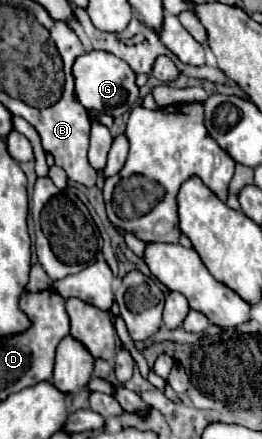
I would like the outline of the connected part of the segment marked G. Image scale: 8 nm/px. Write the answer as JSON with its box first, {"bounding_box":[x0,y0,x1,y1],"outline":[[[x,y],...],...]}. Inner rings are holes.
{"bounding_box":[74,51,140,117],"outline":[[[90,51],[74,63],[74,77],[76,77],[76,95],[78,101],[88,111],[100,111],[110,117],[122,117],[124,113],[130,113],[136,103],[140,101],[140,89],[136,85],[136,75],[130,69],[130,65],[112,53],[106,51]]]}

